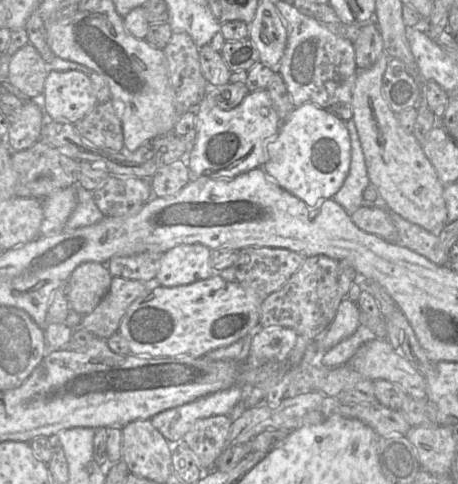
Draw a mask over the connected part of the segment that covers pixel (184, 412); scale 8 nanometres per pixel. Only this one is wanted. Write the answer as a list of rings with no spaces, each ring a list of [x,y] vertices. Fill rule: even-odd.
[[[234,385],[162,411],[150,420],[167,441],[179,442],[197,420],[216,415],[230,415],[241,402],[243,389],[241,385]]]

